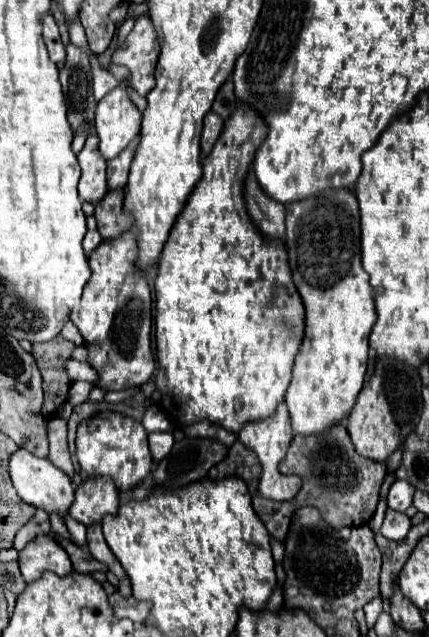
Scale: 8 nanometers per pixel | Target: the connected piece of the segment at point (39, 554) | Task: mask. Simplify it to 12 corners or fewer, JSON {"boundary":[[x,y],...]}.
{"boundary":[[37,535],[19,551],[27,583],[45,571],[67,575],[71,559],[53,535]]}

